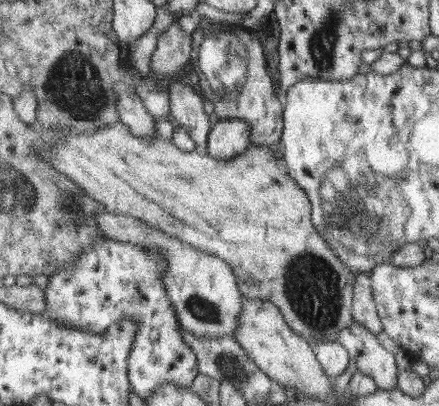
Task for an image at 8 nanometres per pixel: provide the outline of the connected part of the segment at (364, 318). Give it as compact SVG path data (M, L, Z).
M358 273L354 285L353 316L354 322L376 336L384 330L384 324L377 313L377 306L373 299L372 279L369 273Z

